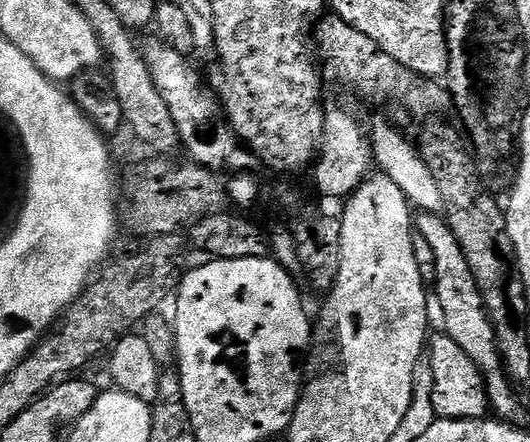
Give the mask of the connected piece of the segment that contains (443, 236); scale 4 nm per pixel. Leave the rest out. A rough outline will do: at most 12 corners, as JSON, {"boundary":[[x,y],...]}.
{"boundary":[[414,203],[410,224],[432,243],[445,328],[493,358],[480,279],[450,217]]}

